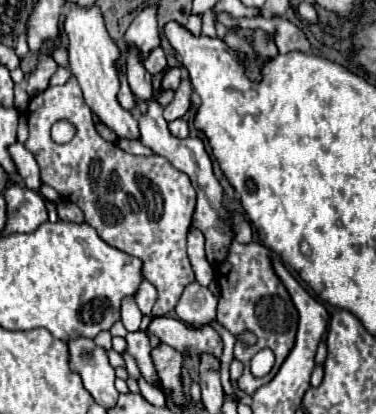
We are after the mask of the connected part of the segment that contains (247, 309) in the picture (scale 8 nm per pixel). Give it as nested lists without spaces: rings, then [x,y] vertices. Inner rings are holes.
[[[232,242],[230,254],[226,256],[224,262],[216,264],[214,274],[216,274],[216,282],[222,290],[220,300],[218,300],[218,316],[216,316],[218,322],[234,336],[240,336],[242,332],[250,330],[258,338],[256,344],[252,344],[252,346],[248,346],[242,340],[236,340],[236,346],[234,346],[234,356],[244,364],[244,374],[238,380],[238,388],[252,396],[260,386],[268,384],[276,376],[280,364],[286,360],[286,356],[294,348],[296,330],[298,330],[298,310],[294,308],[288,290],[284,288],[282,280],[278,278],[278,274],[272,268],[270,250],[258,242],[250,242],[250,244]],[[262,348],[270,348],[274,352],[276,364],[268,376],[256,378],[250,372],[250,360]]]

